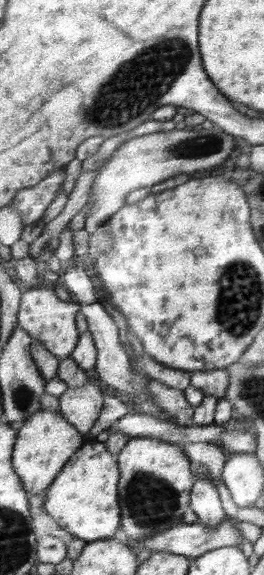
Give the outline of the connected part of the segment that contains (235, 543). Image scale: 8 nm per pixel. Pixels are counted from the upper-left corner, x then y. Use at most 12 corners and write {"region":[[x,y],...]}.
{"region":[[225,514],[215,527],[180,523],[143,542],[138,557],[171,552],[195,559],[242,535]]}

